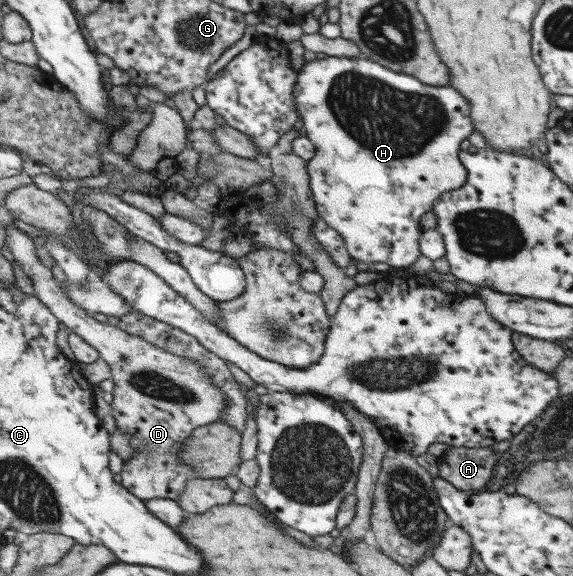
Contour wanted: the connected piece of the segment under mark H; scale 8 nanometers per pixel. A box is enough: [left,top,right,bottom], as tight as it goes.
[296,56,474,268]

